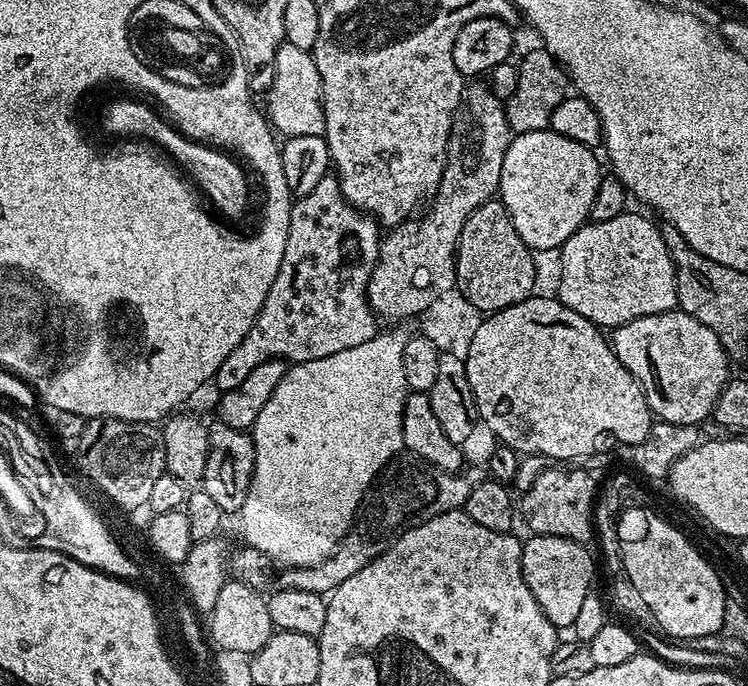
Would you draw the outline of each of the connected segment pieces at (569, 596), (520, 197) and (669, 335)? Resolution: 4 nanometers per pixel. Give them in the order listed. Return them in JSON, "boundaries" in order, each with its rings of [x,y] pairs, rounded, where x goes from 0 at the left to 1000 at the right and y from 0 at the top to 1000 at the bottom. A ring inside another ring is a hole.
{"boundaries":[[[[707,780],[705,786],[699,789],[698,802],[698,837],[703,854],[709,854],[709,866],[714,866],[719,883],[725,883],[725,895],[735,901],[745,918],[763,917],[778,878],[794,857],[791,844],[797,840],[797,822],[785,805],[787,800],[779,793],[745,781]]],[[[737,190],[697,192],[680,203],[679,217],[671,230],[666,290],[676,300],[682,324],[687,324],[687,335],[693,335],[693,347],[698,347],[698,353],[703,353],[703,359],[711,363],[713,369],[742,369],[757,353],[757,347],[762,347],[762,341],[787,325],[789,300],[794,300],[794,283],[799,283],[799,271],[805,261],[797,224],[793,217],[778,213],[762,201],[751,201],[751,195]]],[[[908,452],[869,458],[829,472],[817,480],[816,500],[826,528],[832,528],[832,534],[837,534],[837,539],[842,539],[842,545],[856,558],[856,567],[861,570],[864,586],[878,614],[940,620],[940,612],[945,614],[951,608],[963,579],[963,570],[973,561],[976,552],[973,544],[976,520],[969,513],[960,487],[955,487],[949,475],[939,475],[933,464],[922,464],[922,458]]]]}

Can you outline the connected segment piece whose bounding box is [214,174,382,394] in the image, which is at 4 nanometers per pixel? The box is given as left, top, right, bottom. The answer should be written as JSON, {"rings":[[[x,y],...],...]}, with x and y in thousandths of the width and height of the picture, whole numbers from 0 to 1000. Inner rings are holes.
{"rings":[[[448,255],[433,257],[414,283],[400,287],[388,306],[382,370],[377,370],[377,388],[372,388],[366,417],[361,417],[361,429],[356,429],[356,440],[329,493],[297,522],[297,534],[291,534],[286,550],[290,573],[324,563],[329,545],[353,525],[377,525],[386,532],[420,528],[420,522],[441,522],[441,516],[452,516],[452,510],[468,510],[468,504],[495,499],[505,483],[505,462],[492,443],[492,413],[503,378],[508,375],[509,348],[509,328],[460,290]]]}

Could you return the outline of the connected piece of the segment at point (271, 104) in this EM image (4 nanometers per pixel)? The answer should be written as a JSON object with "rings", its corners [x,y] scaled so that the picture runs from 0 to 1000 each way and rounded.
{"rings":[[[384,61],[374,66],[366,85],[366,114],[356,136],[356,173],[376,200],[420,195],[432,198],[436,166],[430,149],[430,114],[420,96],[416,76]]]}

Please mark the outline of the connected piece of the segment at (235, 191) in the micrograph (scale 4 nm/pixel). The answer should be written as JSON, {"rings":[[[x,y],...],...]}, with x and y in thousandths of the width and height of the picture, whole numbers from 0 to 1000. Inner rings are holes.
{"rings":[[[166,143],[150,147],[136,163],[136,181],[147,195],[171,198],[166,201],[187,198],[198,204],[207,203],[237,235],[233,236],[255,259],[255,264],[267,271],[266,278],[270,283],[273,280],[302,316],[318,318],[328,309],[332,297],[328,246],[306,223],[253,203],[231,187],[215,165],[209,166],[198,153],[182,146]]]}

